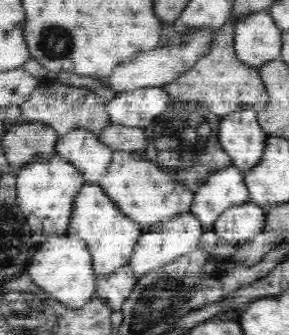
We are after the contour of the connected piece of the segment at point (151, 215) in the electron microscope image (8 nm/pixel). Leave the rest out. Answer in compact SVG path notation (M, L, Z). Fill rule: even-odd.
M114 151L110 166L97 183L128 218L135 219L145 229L189 212L195 196L194 190L174 180L174 175L144 158L143 154L128 151Z

